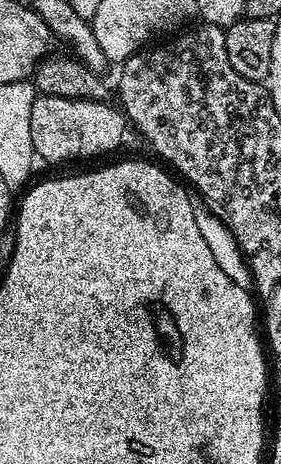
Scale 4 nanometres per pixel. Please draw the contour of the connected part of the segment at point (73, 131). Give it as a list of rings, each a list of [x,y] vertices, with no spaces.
[[[43,94],[35,97],[32,104],[32,144],[34,153],[46,162],[74,162],[77,158],[98,158],[101,154],[110,154],[126,138],[128,119],[117,105],[109,106],[109,101],[103,100],[68,100],[64,96]]]

